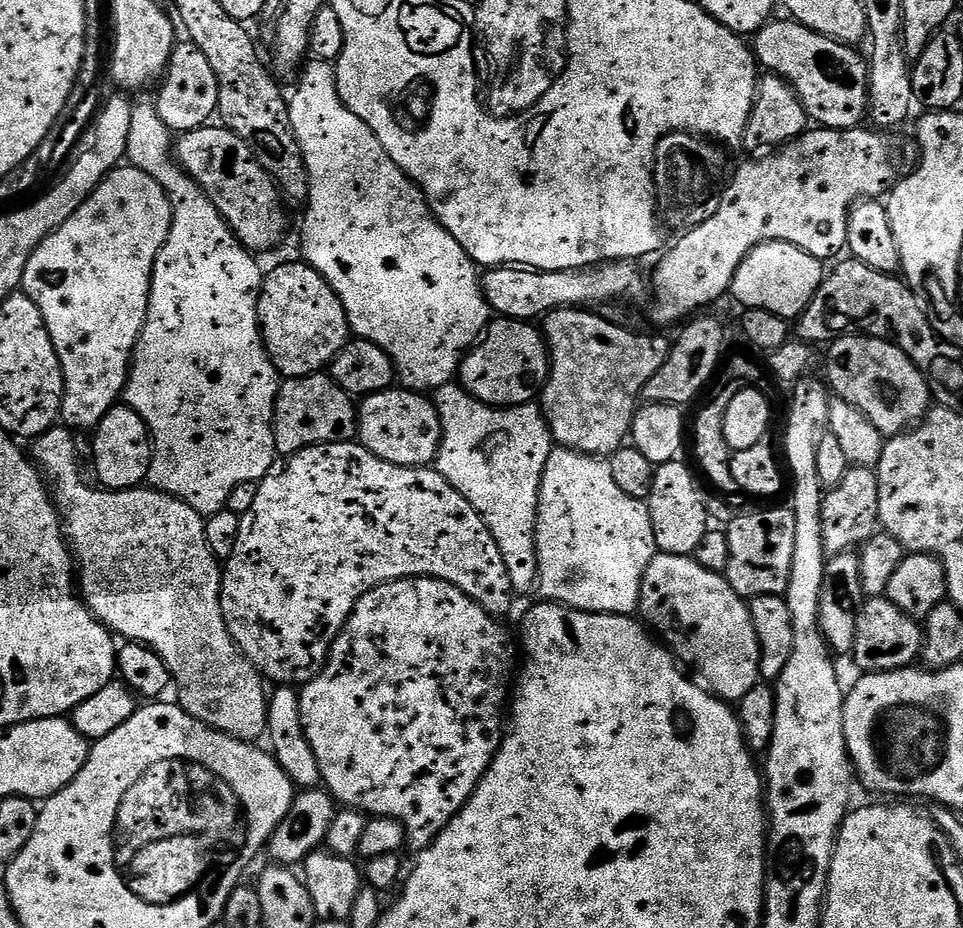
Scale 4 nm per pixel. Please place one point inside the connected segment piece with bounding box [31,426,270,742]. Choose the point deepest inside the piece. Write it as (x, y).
(145, 570)

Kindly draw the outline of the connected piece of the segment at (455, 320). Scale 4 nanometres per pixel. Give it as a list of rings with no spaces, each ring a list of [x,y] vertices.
[[[309,59],[301,67],[296,82],[296,93],[291,93],[288,109],[290,110],[290,122],[294,126],[294,134],[298,138],[298,142],[302,146],[302,154],[308,171],[308,198],[306,201],[308,213],[304,216],[304,229],[300,232],[300,248],[304,251],[303,263],[318,270],[318,274],[322,274],[322,278],[326,278],[329,286],[336,291],[346,310],[349,329],[359,339],[374,342],[379,348],[386,350],[386,354],[396,367],[399,383],[405,389],[428,390],[424,388],[429,388],[429,390],[435,390],[444,384],[453,383],[457,379],[465,352],[483,337],[494,316],[488,299],[484,296],[484,286],[478,266],[468,257],[466,250],[462,250],[458,238],[454,238],[454,234],[447,232],[439,220],[432,215],[432,209],[428,207],[428,201],[424,199],[423,192],[392,161],[390,154],[386,154],[386,150],[382,150],[382,142],[378,142],[378,138],[372,133],[370,126],[366,126],[366,122],[362,122],[362,118],[358,118],[358,114],[354,114],[354,110],[350,110],[342,102],[336,85],[335,63],[331,60]]]

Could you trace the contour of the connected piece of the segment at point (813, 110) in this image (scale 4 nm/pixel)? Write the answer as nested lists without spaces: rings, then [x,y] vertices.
[[[773,18],[755,33],[754,55],[761,69],[788,80],[809,117],[822,128],[859,128],[868,116],[868,61],[865,53],[855,52],[851,43],[823,36],[791,18]]]

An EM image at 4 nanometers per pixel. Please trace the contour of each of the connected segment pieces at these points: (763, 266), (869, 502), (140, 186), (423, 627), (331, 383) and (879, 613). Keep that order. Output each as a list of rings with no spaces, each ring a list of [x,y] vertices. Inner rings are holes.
[[[775,240],[759,244],[746,254],[742,266],[738,266],[738,274],[734,274],[730,296],[744,304],[745,309],[770,310],[770,314],[778,314],[783,320],[792,322],[806,310],[825,275],[825,265],[809,252],[785,240]]]
[[[868,466],[849,467],[848,473],[840,480],[837,488],[824,492],[822,506],[822,542],[829,557],[840,552],[859,549],[880,528],[880,511],[878,510],[878,478],[875,471]]]
[[[121,166],[116,171],[110,173],[92,191],[90,198],[86,198],[86,202],[82,202],[82,206],[78,206],[78,210],[74,210],[74,214],[70,214],[70,218],[66,218],[66,222],[62,222],[62,226],[54,229],[37,246],[30,258],[30,262],[26,262],[22,291],[30,298],[34,298],[34,302],[38,302],[38,310],[42,310],[42,318],[46,322],[46,330],[50,330],[50,338],[54,342],[54,350],[60,359],[60,365],[64,371],[64,405],[60,407],[60,415],[63,423],[69,429],[95,429],[102,422],[103,416],[115,407],[121,397],[123,397],[124,387],[128,384],[128,370],[132,367],[132,354],[136,351],[136,343],[142,334],[142,326],[146,323],[148,295],[152,289],[154,262],[170,234],[171,225],[172,207],[168,201],[168,195],[162,190],[162,186],[158,186],[158,182],[154,182],[154,178],[150,178],[150,174],[146,174],[142,170],[131,166]]]
[[[430,576],[390,580],[386,584],[379,584],[377,588],[371,588],[357,602],[350,618],[344,624],[344,629],[332,643],[328,663],[310,683],[299,689],[302,726],[314,750],[314,758],[318,758],[318,770],[323,787],[330,793],[333,801],[346,808],[357,808],[359,812],[372,818],[389,816],[392,820],[398,821],[404,827],[407,843],[413,844],[416,850],[427,848],[435,840],[436,835],[472,797],[473,790],[479,786],[481,778],[492,765],[496,751],[500,748],[500,741],[504,738],[506,705],[509,703],[510,689],[514,684],[512,671],[515,668],[517,671],[518,668],[518,648],[517,645],[516,648],[512,645],[507,630],[500,624],[503,623],[490,615],[480,604],[475,604],[465,592],[444,580],[433,580]]]
[[[331,375],[293,376],[281,383],[280,393],[276,395],[272,429],[277,453],[284,448],[292,448],[297,452],[315,444],[347,444],[355,441],[358,436],[358,404],[346,390],[342,390],[342,386],[336,384]]]
[[[868,598],[856,613],[858,626],[854,630],[852,652],[861,673],[893,672],[915,665],[924,650],[924,629],[921,621],[908,616],[887,598]]]

